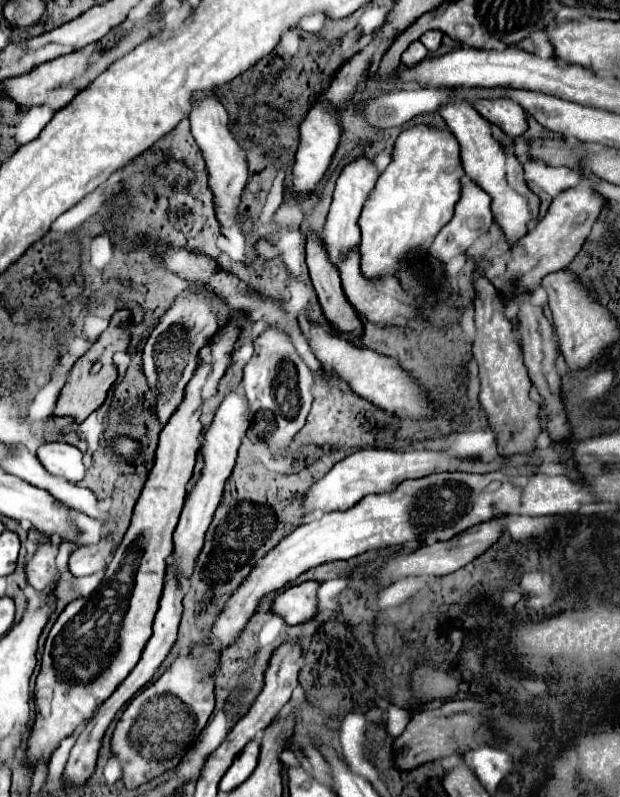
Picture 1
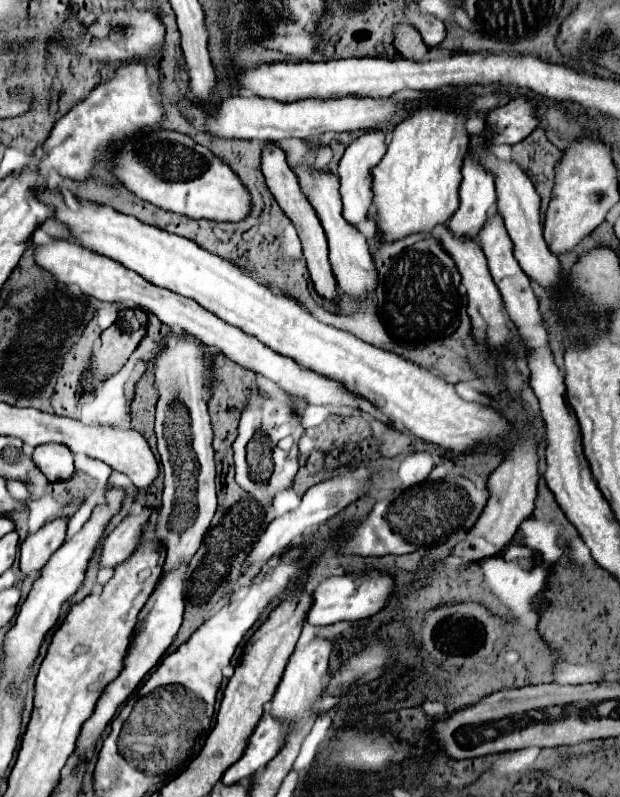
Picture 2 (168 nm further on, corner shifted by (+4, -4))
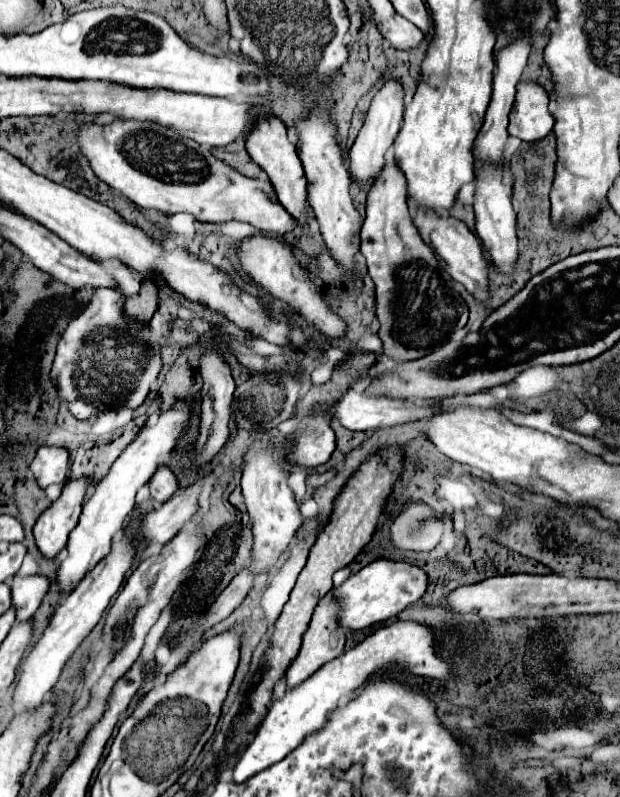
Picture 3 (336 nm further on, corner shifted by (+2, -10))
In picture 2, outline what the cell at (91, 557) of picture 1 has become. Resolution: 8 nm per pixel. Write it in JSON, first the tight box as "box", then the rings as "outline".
{"box":[100,508,152,568],"outline":[[[144,508],[140,516],[126,516],[104,540],[102,540],[102,554],[100,554],[100,568],[114,568],[116,564],[124,562],[138,544],[138,536],[142,526],[148,524],[152,510]]]}

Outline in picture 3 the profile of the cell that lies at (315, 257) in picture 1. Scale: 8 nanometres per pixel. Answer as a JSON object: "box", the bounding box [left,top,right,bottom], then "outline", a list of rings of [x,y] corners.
{"box":[246,116,308,220],"outline":[[[260,116],[256,118],[256,126],[254,130],[246,136],[246,150],[250,154],[250,158],[268,174],[280,204],[298,220],[306,218],[306,208],[308,208],[308,200],[306,200],[306,178],[304,178],[304,168],[302,162],[298,158],[296,146],[288,140],[286,134],[286,126],[280,118],[276,116]]]}

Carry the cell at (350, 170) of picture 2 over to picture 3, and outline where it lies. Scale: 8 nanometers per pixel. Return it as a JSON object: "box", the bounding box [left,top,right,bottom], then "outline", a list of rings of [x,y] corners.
{"box":[350,78,404,182],"outline":[[[390,78],[382,84],[382,88],[372,98],[372,104],[370,104],[368,114],[366,114],[366,122],[364,122],[356,142],[350,148],[350,176],[354,180],[366,182],[366,180],[378,176],[378,172],[384,166],[384,154],[394,144],[394,138],[400,130],[402,114],[404,114],[404,90],[402,90],[400,80]]]}

